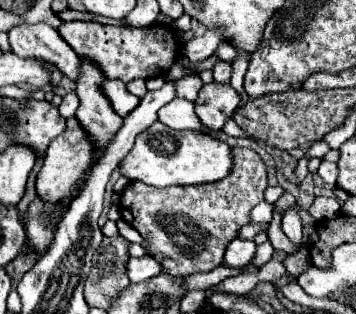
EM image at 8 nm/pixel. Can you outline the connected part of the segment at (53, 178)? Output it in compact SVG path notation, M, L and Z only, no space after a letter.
M72 118L66 122L66 130L56 136L50 146L48 146L48 154L44 158L44 164L38 172L36 178L36 194L44 200L44 202L56 202L60 198L66 198L74 192L76 182L90 170L92 166L92 142L88 140L88 134L80 128L78 120Z

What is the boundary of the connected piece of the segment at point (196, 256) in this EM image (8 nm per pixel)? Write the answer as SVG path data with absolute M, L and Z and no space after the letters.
M232 148L234 164L224 180L200 186L168 186L152 188L130 182L120 194L122 218L144 238L142 248L160 262L162 272L170 276L190 276L210 272L224 262L228 244L238 230L250 222L250 210L264 200L266 164L250 148Z

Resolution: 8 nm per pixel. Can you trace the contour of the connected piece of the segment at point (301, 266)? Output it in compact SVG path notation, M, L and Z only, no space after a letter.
M308 248L298 250L296 254L290 254L284 258L284 268L288 274L292 276L300 276L302 270L310 268L310 260L308 260Z

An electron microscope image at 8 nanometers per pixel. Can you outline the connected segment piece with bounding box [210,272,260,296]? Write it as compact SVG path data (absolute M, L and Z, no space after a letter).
M250 272L250 274L238 274L234 278L226 278L224 282L220 282L218 286L212 286L210 290L216 290L216 292L224 292L224 294L248 294L252 292L256 286L260 284L260 278L258 278L258 272Z

